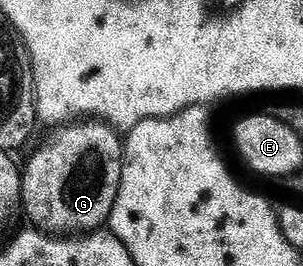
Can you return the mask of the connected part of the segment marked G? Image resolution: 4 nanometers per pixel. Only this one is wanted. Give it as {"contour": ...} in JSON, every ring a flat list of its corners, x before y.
{"contour":[[75,120,51,134,21,171,20,206,30,217,29,225,55,236,81,236,103,229,120,192,123,135,101,120]]}

